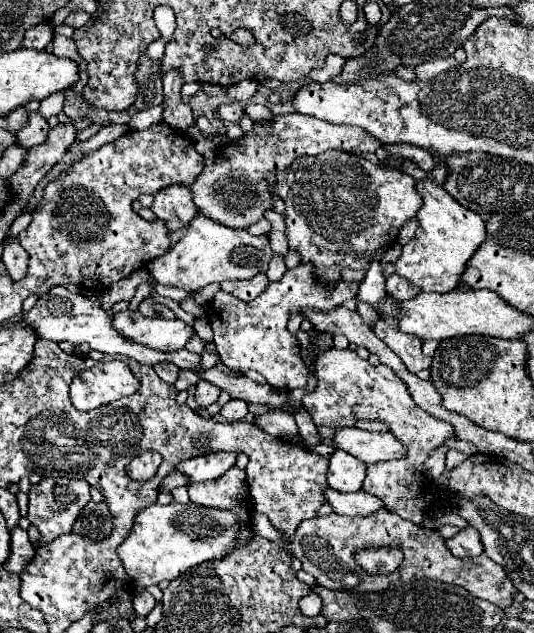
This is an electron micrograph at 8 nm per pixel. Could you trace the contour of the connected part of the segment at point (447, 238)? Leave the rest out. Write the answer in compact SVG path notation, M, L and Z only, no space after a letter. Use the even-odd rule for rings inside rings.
M430 175L416 181L416 193L422 197L424 205L418 211L418 231L402 247L402 255L394 265L384 265L384 273L396 273L408 279L414 287L422 291L448 293L458 287L458 279L464 271L466 261L474 255L478 245L486 239L484 221L478 213L464 209L454 197L450 197Z

